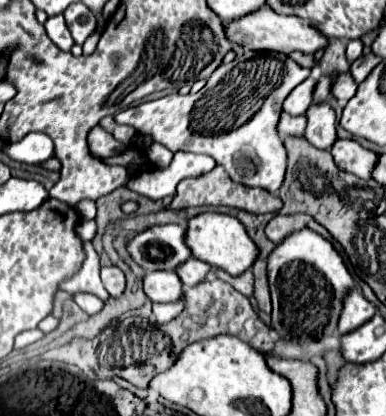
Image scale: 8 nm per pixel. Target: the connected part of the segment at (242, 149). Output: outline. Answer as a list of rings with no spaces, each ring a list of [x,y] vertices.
[[[246,51],[232,63],[220,65],[196,95],[172,93],[128,107],[114,119],[120,125],[134,127],[138,133],[152,135],[156,143],[162,143],[172,153],[190,151],[214,157],[236,183],[276,193],[286,171],[286,149],[276,131],[278,113],[288,93],[308,75],[310,69],[302,69],[284,53]]]

